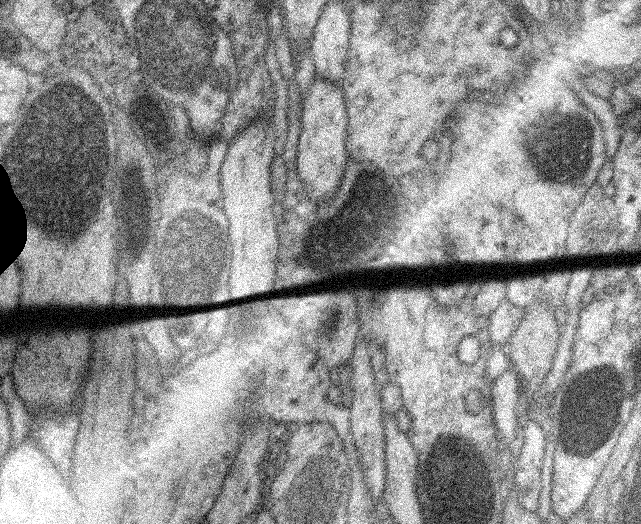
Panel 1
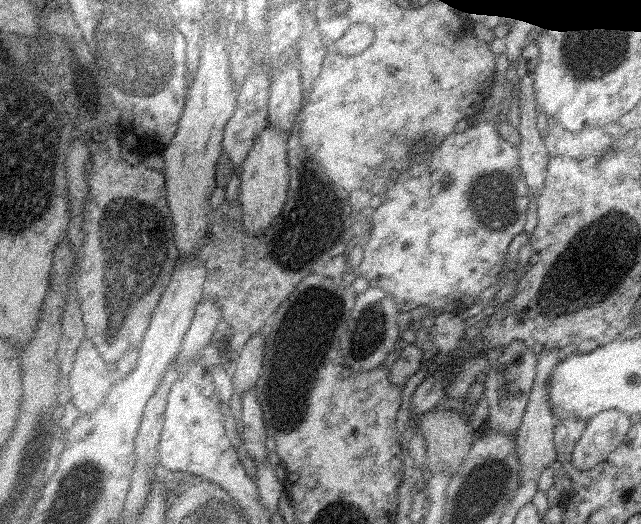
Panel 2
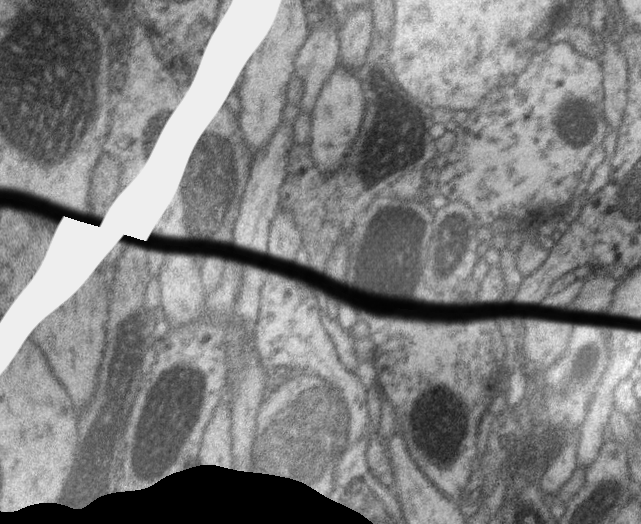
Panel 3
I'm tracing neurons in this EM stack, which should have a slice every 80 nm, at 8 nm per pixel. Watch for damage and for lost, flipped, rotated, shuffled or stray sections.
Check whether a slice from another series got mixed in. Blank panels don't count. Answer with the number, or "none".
none

